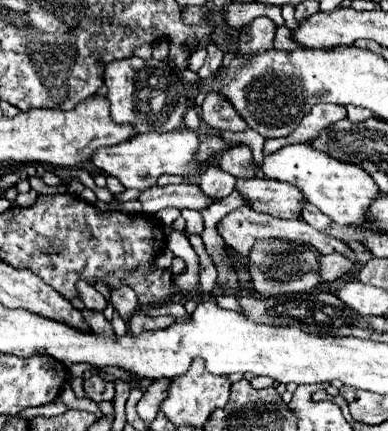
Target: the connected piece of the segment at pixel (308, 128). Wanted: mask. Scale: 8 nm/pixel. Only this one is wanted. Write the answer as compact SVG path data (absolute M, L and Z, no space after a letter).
M319 103L315 105L301 121L301 125L287 137L277 139L266 139L263 147L263 155L271 155L277 149L285 147L285 145L305 143L309 139L315 139L317 133L323 127L333 125L339 119L345 119L347 111L341 105L327 105L327 103Z

